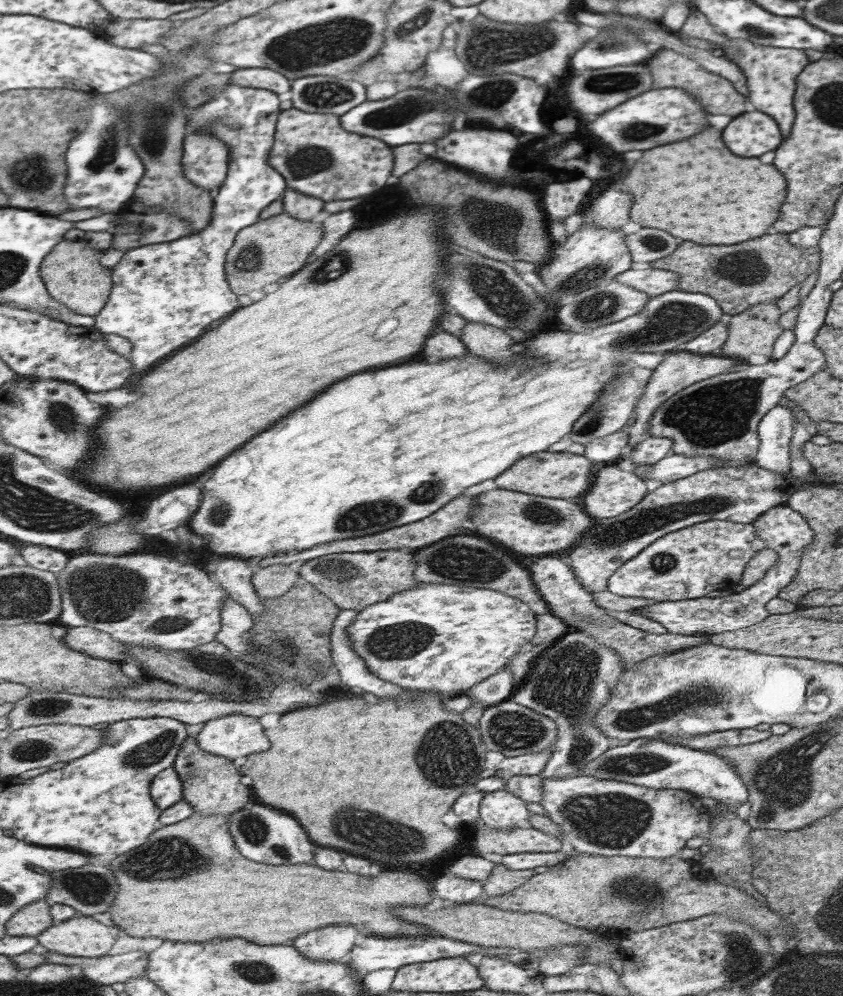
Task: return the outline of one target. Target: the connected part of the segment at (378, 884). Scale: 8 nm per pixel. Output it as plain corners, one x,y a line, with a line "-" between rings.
194,813
187,820
158,828
153,834
153,840
143,844
139,850
133,850
131,854
119,856
113,862
113,870
117,872
121,884
121,892
115,900
115,906
111,906
109,912
115,916
113,924
123,928
126,933
129,932
130,936
141,938
207,942
215,938
241,936
261,945
282,945
299,938
301,934
333,924
365,924
367,935
373,934
379,938
431,934
421,925
401,920
395,912
397,907
424,906
431,902
433,888
429,888
429,884
421,876
407,870
393,870
379,872
375,876
365,876
363,880
359,874
323,870
311,864
257,864
237,850
230,817

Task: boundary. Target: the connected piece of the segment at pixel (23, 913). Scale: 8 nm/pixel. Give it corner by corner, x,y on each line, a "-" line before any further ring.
47,900
28,904
7,924
8,936
38,937
49,930
57,921
52,915
52,903

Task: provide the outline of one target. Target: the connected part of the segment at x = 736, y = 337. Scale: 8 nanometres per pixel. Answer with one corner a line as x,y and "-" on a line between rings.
773,303
754,304
743,312
728,316
727,337
720,346
721,356
741,359
744,366
751,354
770,358
773,343
783,332
777,322
781,314

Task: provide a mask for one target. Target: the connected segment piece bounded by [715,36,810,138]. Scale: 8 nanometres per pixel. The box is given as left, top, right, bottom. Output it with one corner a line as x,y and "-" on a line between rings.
728,38
725,44
717,45
715,53
718,56
729,59
735,63
745,75
747,88
749,90
747,98
751,100
751,104
755,106
755,110
759,112
769,112
769,116
773,116
773,120
777,120
777,124
781,124
781,136
789,136
791,124
793,124
793,110
795,106
792,99
795,94
796,84
795,78
809,64
809,59
803,53
803,50
791,48
775,48
761,44
753,44
749,40
741,40
740,38

